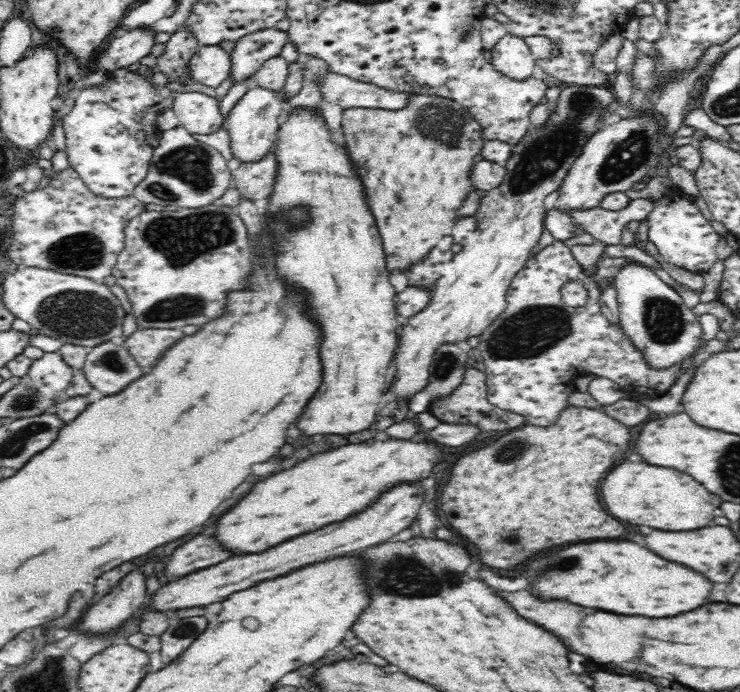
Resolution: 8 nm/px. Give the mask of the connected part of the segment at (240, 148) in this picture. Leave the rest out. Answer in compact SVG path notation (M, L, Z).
M255 87L247 91L228 111L223 126L228 133L232 159L247 164L262 161L269 156L277 141L278 118L287 102L282 99L282 90L274 92Z

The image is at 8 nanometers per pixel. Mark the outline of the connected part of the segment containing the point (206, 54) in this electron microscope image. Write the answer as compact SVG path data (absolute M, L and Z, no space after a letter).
M215 46L198 47L198 53L186 64L186 74L192 83L216 89L228 78L231 54Z

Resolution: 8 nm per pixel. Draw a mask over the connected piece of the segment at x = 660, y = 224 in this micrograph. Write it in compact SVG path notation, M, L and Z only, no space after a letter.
M665 186L663 195L651 201L652 210L645 216L649 241L656 246L663 262L694 273L708 271L717 261L716 247L721 236L714 232L710 220L679 187Z

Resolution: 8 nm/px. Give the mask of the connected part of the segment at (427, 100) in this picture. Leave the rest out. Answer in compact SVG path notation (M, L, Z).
M409 94L406 104L401 109L388 110L385 108L370 108L353 106L343 110L342 124L344 143L348 152L352 154L352 158L356 160L358 164L358 170L364 178L364 184L366 184L366 190L368 190L368 202L370 202L370 208L376 216L376 222L378 222L379 233L384 240L384 254L386 255L386 261L388 261L388 269L390 272L402 270L409 265L408 262L416 262L418 259L422 259L424 255L442 238L444 235L450 235L452 232L452 225L454 219L458 215L458 208L462 206L462 202L465 202L466 196L473 190L471 188L470 180L468 180L468 170L474 166L473 158L481 154L481 146L483 145L481 126L478 121L470 114L467 108L464 108L462 104L452 99L442 98L436 95L424 95L424 94Z

